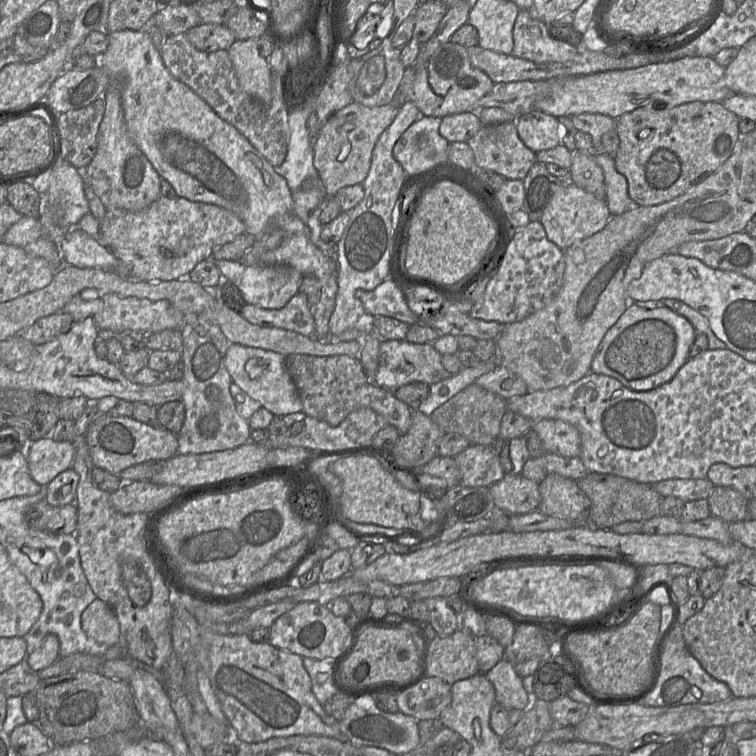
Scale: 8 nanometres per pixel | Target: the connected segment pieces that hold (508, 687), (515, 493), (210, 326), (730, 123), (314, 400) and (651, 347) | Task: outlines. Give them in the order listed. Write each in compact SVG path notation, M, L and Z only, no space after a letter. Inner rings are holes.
M502 659L485 673L495 688L496 701L499 705L524 710L529 703L529 696L524 689L522 677L514 668L515 665Z
M505 474L489 489L496 509L510 516L539 509L541 503L539 483L525 478L522 474Z
M209 308L198 315L186 315L186 322L180 329L182 335L181 362L184 365L184 391L181 401L185 406L185 420L178 437L177 454L201 454L239 447L251 440L252 429L237 411L230 392L232 378L225 366L226 352L232 344L214 320L214 311Z
M694 101L670 108L648 104L621 115L615 121L620 141L613 155L615 167L627 179L628 195L638 206L659 205L692 189L723 165L741 136L739 117L727 110L722 102L714 101Z
M291 354L286 356L286 369L297 387L306 415L337 426L350 412L359 408L371 408L382 415L388 424L397 428L400 434L410 428L412 409L399 400L393 391L372 383L356 357Z
M661 300L629 301L625 312L603 337L592 360L590 372L615 378L633 391L652 390L672 380L688 361L695 336L693 325L683 316L665 307Z

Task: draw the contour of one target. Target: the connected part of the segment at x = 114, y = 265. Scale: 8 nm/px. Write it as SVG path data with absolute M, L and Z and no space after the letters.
M78 227L69 230L60 242L63 262L78 268L100 268L106 271L119 269L119 260L96 238Z

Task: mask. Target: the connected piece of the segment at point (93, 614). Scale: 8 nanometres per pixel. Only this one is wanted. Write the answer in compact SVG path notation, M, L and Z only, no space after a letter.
M96 598L81 615L83 631L100 644L114 645L120 642L120 627L116 614L104 601Z

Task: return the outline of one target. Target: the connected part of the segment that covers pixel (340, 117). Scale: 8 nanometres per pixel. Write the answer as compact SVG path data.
M352 102L334 113L320 128L314 139L313 165L328 197L335 197L344 187L363 183L370 169L375 144L397 114L397 105L368 107Z

